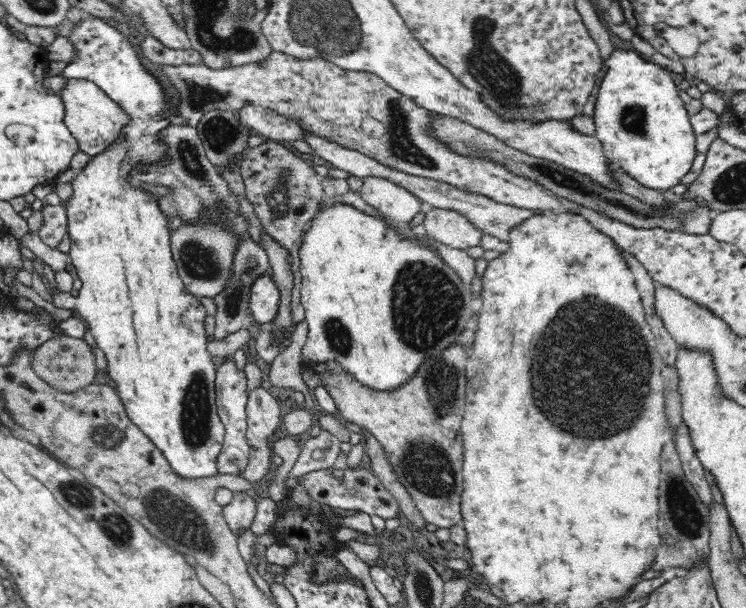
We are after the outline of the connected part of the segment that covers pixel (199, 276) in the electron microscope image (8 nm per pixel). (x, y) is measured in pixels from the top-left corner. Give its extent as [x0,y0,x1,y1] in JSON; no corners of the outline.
[171,201,242,298]

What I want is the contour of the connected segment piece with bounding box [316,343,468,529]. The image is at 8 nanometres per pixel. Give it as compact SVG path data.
M458 343L451 345L440 354L426 358L426 362L422 362L422 366L419 366L408 381L394 390L371 389L343 370L335 360L326 360L316 365L320 385L332 397L338 416L344 422L358 424L380 443L395 478L406 488L414 506L418 507L427 522L440 528L449 529L451 526L461 524L463 520L460 496L464 490L464 480L462 480L464 458L462 458L462 440L458 430L466 404L466 374L464 374L466 358L468 354L462 345Z

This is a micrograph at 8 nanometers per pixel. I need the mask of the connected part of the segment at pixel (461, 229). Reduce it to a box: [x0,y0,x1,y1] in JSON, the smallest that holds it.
[424,208,482,250]

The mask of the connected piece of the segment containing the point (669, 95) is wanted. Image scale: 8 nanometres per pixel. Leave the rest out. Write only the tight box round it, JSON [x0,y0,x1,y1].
[593,50,697,192]

